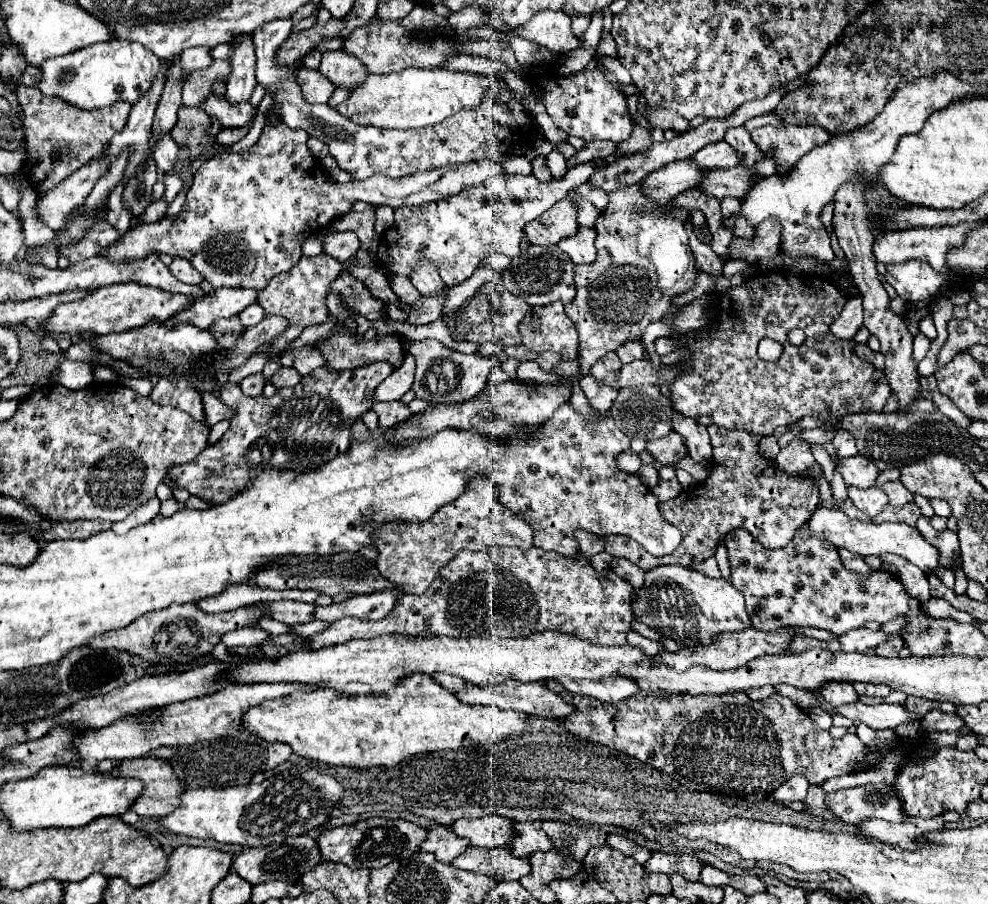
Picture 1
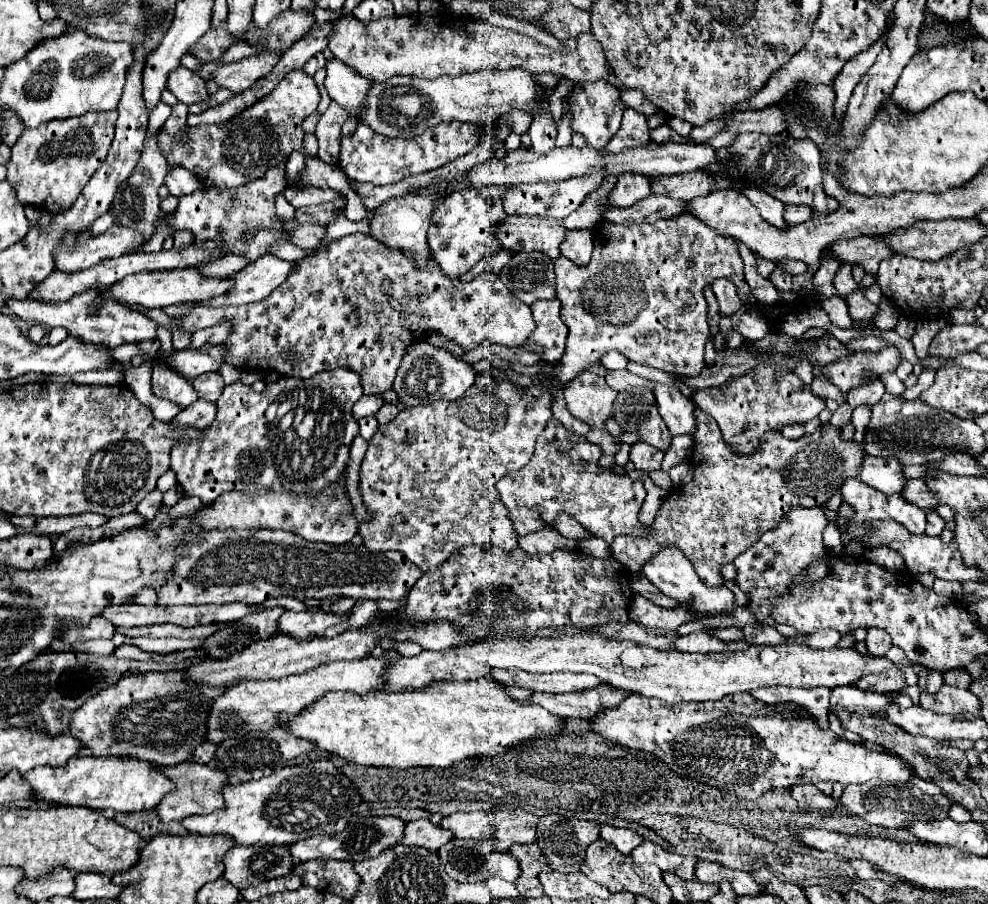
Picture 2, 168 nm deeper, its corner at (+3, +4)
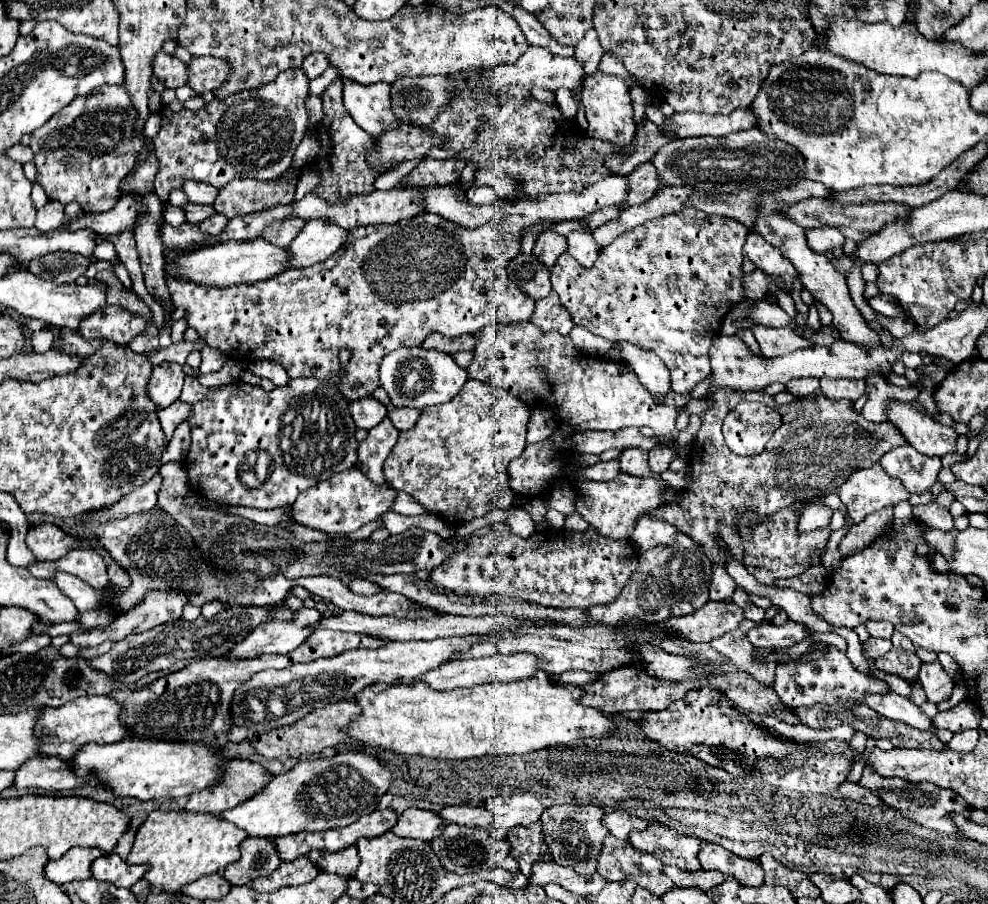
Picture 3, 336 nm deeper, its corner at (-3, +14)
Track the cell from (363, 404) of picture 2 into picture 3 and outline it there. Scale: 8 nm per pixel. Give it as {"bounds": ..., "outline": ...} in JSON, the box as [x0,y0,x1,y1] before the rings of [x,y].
{"bounds":[350,397,386,429],"outline":[[[362,397],[350,403],[350,415],[360,429],[372,429],[386,417],[386,405],[376,401],[374,397]]]}

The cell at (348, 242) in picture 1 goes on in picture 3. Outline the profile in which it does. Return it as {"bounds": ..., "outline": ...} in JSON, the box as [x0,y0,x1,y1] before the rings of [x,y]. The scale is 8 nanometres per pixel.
{"bounds":[262,219,304,247],"outline":[[[294,219],[294,221],[278,221],[278,225],[270,225],[270,229],[266,229],[266,233],[262,233],[262,237],[278,247],[288,247],[298,233],[304,229],[304,221],[302,219]]]}

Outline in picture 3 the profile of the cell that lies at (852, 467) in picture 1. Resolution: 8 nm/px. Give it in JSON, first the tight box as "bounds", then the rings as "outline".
{"bounds":[880,445,942,493],"outline":[[[900,445],[884,453],[880,465],[890,477],[900,479],[912,493],[922,493],[934,485],[938,471],[942,469],[940,457],[926,457],[916,449],[910,449],[910,445]]]}

